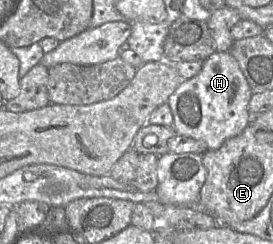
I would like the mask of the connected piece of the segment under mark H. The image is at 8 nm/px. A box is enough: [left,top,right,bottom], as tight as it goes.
[168,51,253,150]

